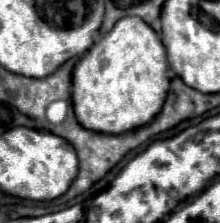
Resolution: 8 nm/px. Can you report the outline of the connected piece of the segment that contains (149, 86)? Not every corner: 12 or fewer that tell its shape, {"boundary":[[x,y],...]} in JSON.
{"boundary":[[121,18],[73,70],[77,122],[149,124],[170,80],[157,32]]}

